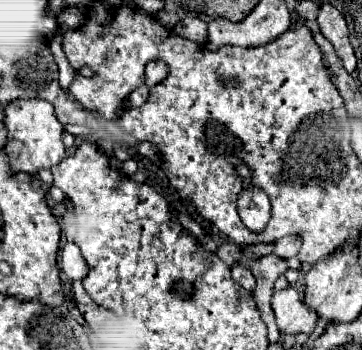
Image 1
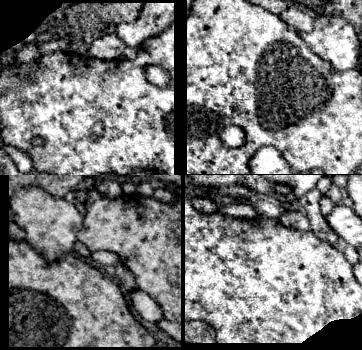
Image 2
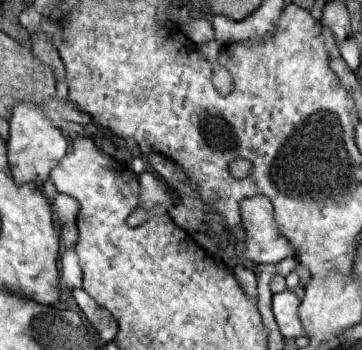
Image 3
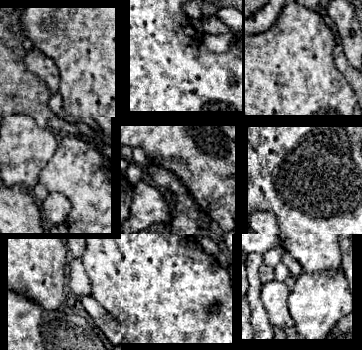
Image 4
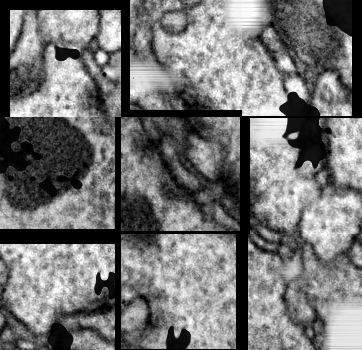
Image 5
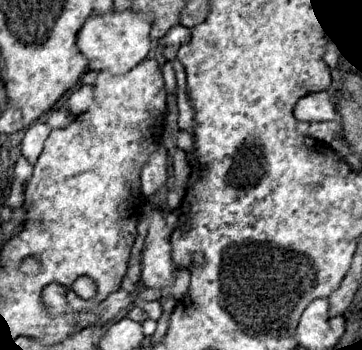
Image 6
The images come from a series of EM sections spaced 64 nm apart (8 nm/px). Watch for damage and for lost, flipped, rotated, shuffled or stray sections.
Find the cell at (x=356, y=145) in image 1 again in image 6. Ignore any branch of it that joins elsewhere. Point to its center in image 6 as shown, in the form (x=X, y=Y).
(x=316, y=330)

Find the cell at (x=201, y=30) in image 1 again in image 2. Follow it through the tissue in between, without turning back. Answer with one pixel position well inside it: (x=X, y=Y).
(x=108, y=47)

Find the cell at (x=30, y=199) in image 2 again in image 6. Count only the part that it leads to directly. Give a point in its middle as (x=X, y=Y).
(x=118, y=43)

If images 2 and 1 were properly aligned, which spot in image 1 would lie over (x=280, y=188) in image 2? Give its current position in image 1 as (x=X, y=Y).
(x=250, y=244)

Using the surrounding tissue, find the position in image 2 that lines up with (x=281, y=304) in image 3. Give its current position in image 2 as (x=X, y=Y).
(x=339, y=222)

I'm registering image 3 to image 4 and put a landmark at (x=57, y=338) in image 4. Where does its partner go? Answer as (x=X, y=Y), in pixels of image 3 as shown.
(x=50, y=333)

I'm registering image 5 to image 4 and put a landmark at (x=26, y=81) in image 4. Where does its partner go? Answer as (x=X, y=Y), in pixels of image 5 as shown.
(x=317, y=299)

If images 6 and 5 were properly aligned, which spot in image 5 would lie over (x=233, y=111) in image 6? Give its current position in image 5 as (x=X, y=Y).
(x=186, y=256)

